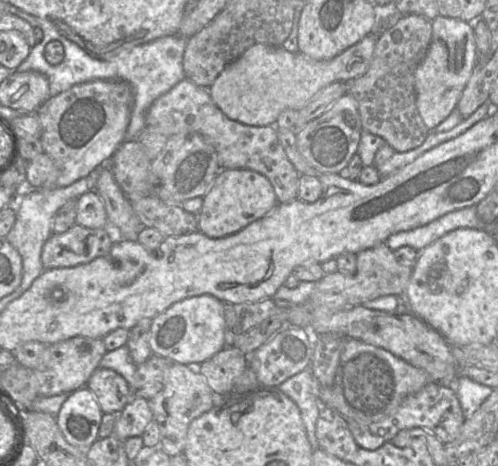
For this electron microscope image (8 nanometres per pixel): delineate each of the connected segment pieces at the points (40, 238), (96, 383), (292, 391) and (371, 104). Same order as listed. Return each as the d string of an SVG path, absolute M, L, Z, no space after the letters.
M85 178L73 184L56 189L32 189L27 190L19 210L16 213L16 221L6 236L7 241L19 252L22 258L22 281L21 284L9 295L3 297L2 302L13 301L19 298L32 285L33 281L40 276L44 267L41 262L42 249L45 242L53 234L53 219L57 211L71 199L78 199L89 191Z
M97 368L86 387L94 393L103 413L121 412L131 400L127 381L109 368Z
M308 369L289 377L277 388L292 399L298 406L307 437L313 450L319 447L315 429L321 403L317 397L317 381Z
M418 14L404 15L395 25L385 28L376 35L374 55L368 70L360 77L342 81L347 84L347 94L357 103L362 130L384 139L395 152L407 152L419 147L430 133L416 107L414 73L425 58L431 41L432 23L430 20Z

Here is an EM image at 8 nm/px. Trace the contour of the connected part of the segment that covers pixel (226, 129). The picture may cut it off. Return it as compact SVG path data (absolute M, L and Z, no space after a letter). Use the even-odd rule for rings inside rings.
M186 78L155 100L147 111L146 125L168 138L179 133L199 133L214 146L221 170L248 169L264 175L280 204L297 198L300 174L287 158L275 126L249 126L230 120L213 102L208 89Z

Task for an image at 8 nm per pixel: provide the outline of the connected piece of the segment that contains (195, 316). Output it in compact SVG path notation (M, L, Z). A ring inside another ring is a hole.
M209 294L173 303L151 319L148 342L152 354L192 367L211 358L226 346L223 305L222 301Z

